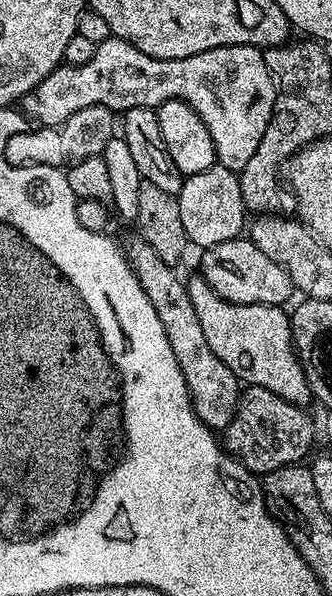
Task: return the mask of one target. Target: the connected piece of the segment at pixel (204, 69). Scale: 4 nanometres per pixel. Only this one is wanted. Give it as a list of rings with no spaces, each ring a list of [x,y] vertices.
[[[106,37],[93,51],[93,59],[80,65],[60,64],[37,87],[33,87],[23,96],[21,109],[32,122],[43,127],[54,127],[65,123],[69,115],[81,111],[85,107],[104,105],[112,111],[122,111],[133,107],[149,107],[158,110],[166,101],[176,99],[184,101],[197,115],[201,115],[201,123],[209,130],[215,148],[215,159],[226,169],[241,170],[253,151],[257,151],[257,143],[261,143],[261,135],[265,135],[265,127],[269,127],[269,119],[273,115],[275,102],[275,84],[271,78],[269,67],[265,67],[264,50],[254,45],[226,45],[213,47],[209,51],[201,51],[201,55],[189,55],[189,59],[153,59],[145,55],[145,51],[137,51],[133,43],[120,37]]]

